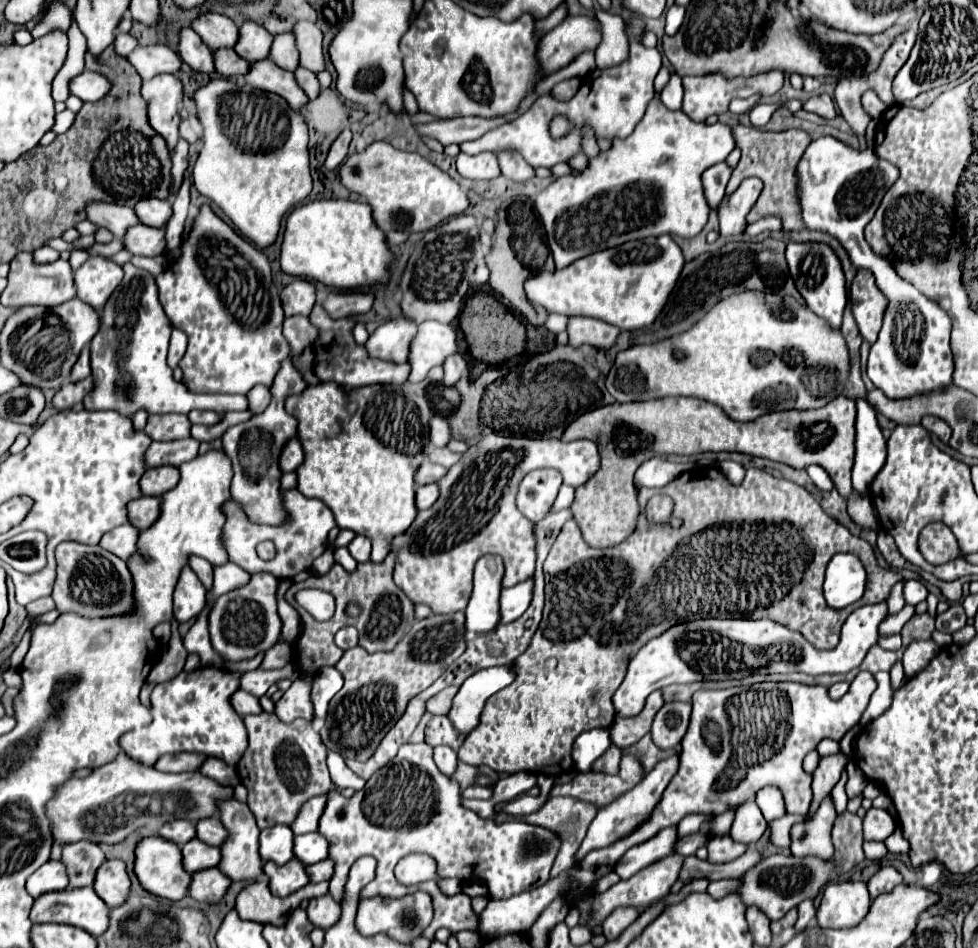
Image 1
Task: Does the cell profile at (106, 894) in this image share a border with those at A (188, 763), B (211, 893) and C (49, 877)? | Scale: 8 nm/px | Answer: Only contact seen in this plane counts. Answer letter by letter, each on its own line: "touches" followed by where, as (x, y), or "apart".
A: apart
B: apart
C: apart

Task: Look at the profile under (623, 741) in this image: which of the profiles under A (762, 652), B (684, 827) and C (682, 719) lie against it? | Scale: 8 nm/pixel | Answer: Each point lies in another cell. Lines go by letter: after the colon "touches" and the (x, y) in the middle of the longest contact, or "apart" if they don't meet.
A: touches (641, 709)
B: apart
C: touches (654, 716)

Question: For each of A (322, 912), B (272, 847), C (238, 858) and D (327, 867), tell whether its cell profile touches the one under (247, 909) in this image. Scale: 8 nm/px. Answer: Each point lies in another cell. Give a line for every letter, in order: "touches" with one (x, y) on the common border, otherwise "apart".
A: touches (319, 895)
B: apart
C: touches (254, 880)
D: touches (319, 882)

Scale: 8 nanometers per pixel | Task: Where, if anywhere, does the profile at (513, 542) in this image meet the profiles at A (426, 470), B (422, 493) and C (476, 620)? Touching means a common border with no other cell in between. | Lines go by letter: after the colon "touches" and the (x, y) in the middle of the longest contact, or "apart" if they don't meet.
A: touches (441, 475)
B: touches (434, 502)
C: touches (474, 570)

